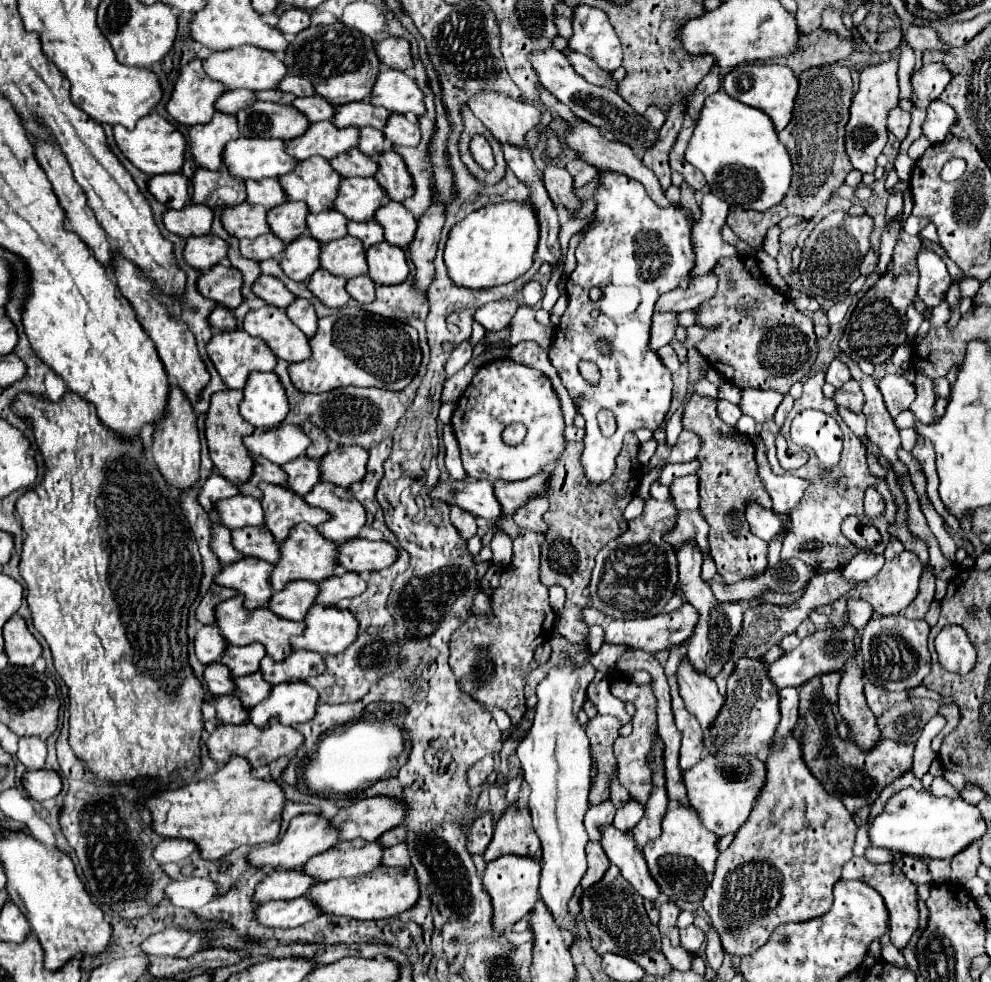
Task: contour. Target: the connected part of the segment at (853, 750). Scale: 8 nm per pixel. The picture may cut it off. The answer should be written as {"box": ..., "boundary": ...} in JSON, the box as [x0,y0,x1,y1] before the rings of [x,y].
{"box":[799,676,913,812],"boundary":[[[815,676],[807,684],[803,684],[799,690],[799,696],[801,696],[799,714],[807,720],[807,728],[801,740],[803,760],[807,762],[813,776],[825,786],[825,790],[831,796],[839,796],[839,800],[843,800],[849,812],[857,812],[865,806],[871,806],[879,798],[883,788],[887,788],[899,776],[911,770],[913,744],[895,744],[895,740],[879,740],[879,744],[873,750],[861,752],[849,740],[839,740],[835,730],[837,722],[833,718],[829,702],[821,694],[819,684],[821,684],[819,676]]]}

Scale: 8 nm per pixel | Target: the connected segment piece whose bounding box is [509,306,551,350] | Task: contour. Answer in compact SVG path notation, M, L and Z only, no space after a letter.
M521 306L517 310L517 314L513 316L513 320L511 320L511 336L509 336L509 342L515 346L521 340L533 340L543 350L549 350L549 346L551 346L549 330L535 320L535 308Z

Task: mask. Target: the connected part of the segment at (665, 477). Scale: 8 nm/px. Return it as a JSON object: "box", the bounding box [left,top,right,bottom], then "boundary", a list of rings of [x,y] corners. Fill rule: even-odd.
{"box":[657,459,700,486],"boundary":[[[697,459],[679,464],[666,465],[657,481],[665,486],[670,486],[673,480],[681,476],[695,474],[700,467],[700,463]]]}

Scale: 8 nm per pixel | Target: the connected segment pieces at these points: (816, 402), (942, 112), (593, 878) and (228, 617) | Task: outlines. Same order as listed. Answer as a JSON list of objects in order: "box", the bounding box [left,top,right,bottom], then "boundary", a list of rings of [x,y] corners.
[{"box":[759,372,897,570],"boundary":[[[821,372],[815,374],[813,378],[809,378],[809,380],[803,384],[803,394],[801,394],[799,400],[795,400],[795,406],[793,406],[793,410],[789,412],[783,428],[779,430],[779,428],[775,426],[775,422],[769,420],[769,422],[765,422],[765,424],[761,426],[761,432],[759,432],[759,434],[763,436],[763,442],[767,444],[767,458],[769,458],[769,464],[771,464],[771,468],[773,468],[773,472],[775,472],[775,474],[785,474],[785,470],[779,466],[779,460],[777,460],[777,456],[775,456],[775,434],[777,434],[777,432],[783,432],[785,438],[791,442],[789,426],[791,426],[791,420],[793,420],[801,410],[805,410],[805,408],[817,408],[817,410],[821,410],[821,412],[825,412],[825,414],[831,414],[831,416],[837,420],[837,424],[841,426],[841,430],[843,430],[843,452],[841,452],[839,464],[837,464],[831,472],[819,472],[819,460],[817,460],[817,456],[815,456],[813,452],[809,452],[809,462],[807,462],[801,470],[797,470],[797,476],[799,476],[799,478],[805,478],[805,480],[811,480],[811,484],[809,484],[807,492],[803,494],[803,500],[797,504],[797,508],[795,508],[795,510],[791,512],[791,516],[789,516],[789,518],[791,518],[791,532],[787,534],[787,540],[783,540],[783,550],[781,550],[781,558],[783,558],[783,560],[787,560],[787,558],[799,558],[799,560],[803,560],[805,564],[813,566],[815,570],[835,570],[835,568],[847,566],[847,562],[851,562],[851,556],[855,556],[855,554],[859,552],[859,548],[841,534],[841,524],[843,524],[843,520],[845,520],[847,516],[851,516],[851,514],[857,516],[857,518],[861,518],[861,520],[865,518],[865,516],[863,516],[863,494],[865,494],[865,490],[867,490],[869,486],[877,486],[877,490],[879,490],[879,492],[883,494],[883,498],[885,498],[885,506],[887,506],[887,508],[885,508],[885,516],[873,522],[875,528],[877,528],[877,530],[881,532],[881,536],[883,536],[883,542],[881,542],[877,548],[871,550],[871,552],[875,552],[875,554],[883,554],[885,546],[887,546],[889,540],[891,540],[889,524],[891,524],[891,522],[895,520],[895,516],[897,516],[897,502],[895,502],[895,498],[893,498],[893,494],[891,494],[891,490],[889,490],[887,480],[885,480],[885,478],[877,478],[877,476],[873,476],[873,474],[869,472],[863,444],[859,442],[859,438],[857,438],[857,436],[847,428],[847,424],[843,422],[843,418],[841,418],[839,412],[837,412],[835,402],[823,396],[823,392],[821,392],[823,382],[825,382],[825,374],[821,374]]]},{"box":[923,100,957,144],"boundary":[[[935,100],[927,108],[927,120],[923,124],[923,134],[933,142],[939,144],[945,140],[945,136],[951,132],[951,128],[957,124],[955,110],[941,100]]]},{"box":[581,842,611,888],"boundary":[[[593,842],[587,844],[587,864],[589,864],[589,868],[587,868],[587,872],[581,880],[583,888],[589,888],[591,884],[597,884],[603,878],[603,874],[607,872],[607,868],[611,866],[609,860],[607,860],[607,854],[601,848],[601,844],[593,844]]]},{"box":[215,596,305,660],"boundary":[[[235,596],[231,600],[225,600],[221,602],[217,608],[215,608],[215,616],[217,616],[217,626],[223,634],[223,638],[229,642],[229,644],[235,644],[235,646],[247,646],[247,644],[253,644],[253,642],[259,642],[265,646],[267,650],[267,656],[271,656],[273,660],[285,660],[293,648],[291,648],[291,642],[289,638],[291,636],[299,636],[305,632],[305,622],[293,622],[293,620],[287,620],[287,618],[281,618],[281,616],[275,616],[269,608],[257,608],[257,610],[247,610],[243,608],[243,596]]]}]

